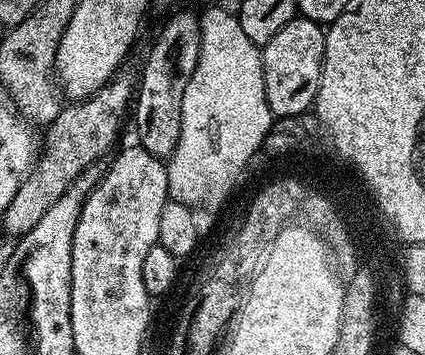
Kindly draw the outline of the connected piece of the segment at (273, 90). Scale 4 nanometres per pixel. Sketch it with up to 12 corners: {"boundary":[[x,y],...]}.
{"boundary":[[290,20],[262,47],[273,116],[315,104],[325,28]]}

